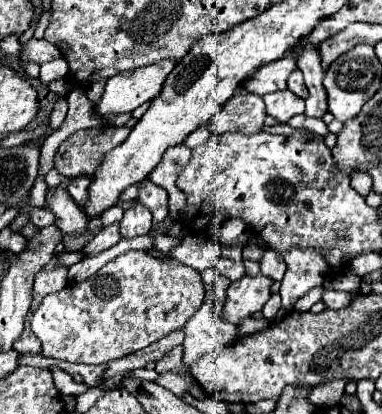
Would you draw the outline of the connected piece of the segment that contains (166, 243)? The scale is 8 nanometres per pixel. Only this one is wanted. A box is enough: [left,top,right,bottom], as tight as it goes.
[155,235,181,253]

